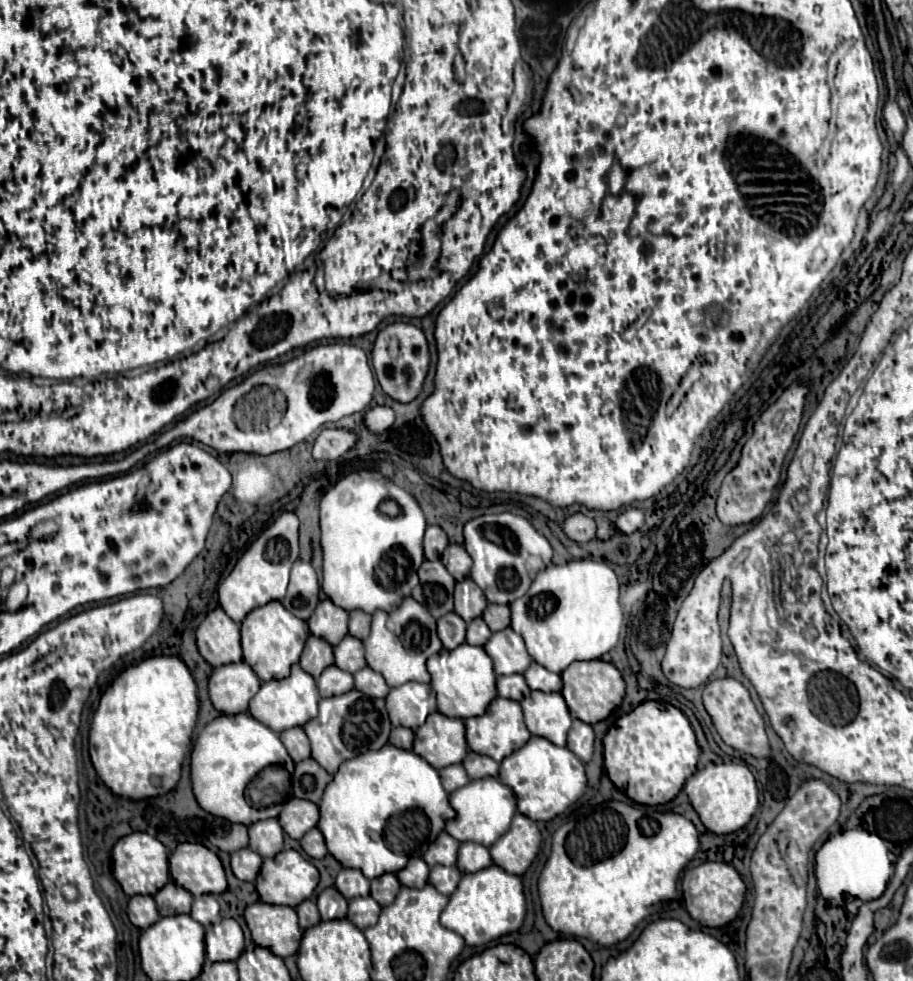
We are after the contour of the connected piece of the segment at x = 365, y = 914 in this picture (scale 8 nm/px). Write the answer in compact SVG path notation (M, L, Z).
M372 896L366 898L352 898L348 902L348 920L356 924L360 930L366 930L378 922L380 906Z

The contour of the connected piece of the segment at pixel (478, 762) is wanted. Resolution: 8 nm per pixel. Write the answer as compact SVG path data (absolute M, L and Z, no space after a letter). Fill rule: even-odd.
M468 752L468 756L464 758L462 764L472 780L484 778L484 776L498 776L498 768L500 768L500 764L496 760L492 760L490 756L474 754L474 752Z

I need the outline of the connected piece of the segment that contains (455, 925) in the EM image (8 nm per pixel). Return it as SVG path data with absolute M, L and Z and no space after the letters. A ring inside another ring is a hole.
M488 866L474 874L464 874L440 914L440 924L464 938L468 946L484 946L504 934L516 932L526 916L526 900L520 876L506 874L500 866Z

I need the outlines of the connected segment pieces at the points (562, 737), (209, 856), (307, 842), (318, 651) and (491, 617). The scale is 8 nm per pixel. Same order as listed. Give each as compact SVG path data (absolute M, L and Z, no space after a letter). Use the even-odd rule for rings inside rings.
M532 692L520 702L524 710L524 722L534 736L542 736L556 746L566 746L566 734L570 730L572 718L566 708L562 694L552 692Z
M178 844L174 854L170 854L170 876L194 896L222 894L226 890L226 876L220 858L202 844Z
M318 828L306 832L304 838L300 840L300 844L302 844L302 850L304 850L310 858L324 858L324 856L328 854L324 836L322 836L322 832L320 832Z
M312 634L306 640L302 658L300 658L300 666L314 676L314 680L322 674L324 668L334 664L334 654L332 654L332 646L324 640L324 638L314 638Z
M488 604L488 608L482 614L484 622L488 624L488 628L492 632L504 630L510 626L510 608L508 606L500 606L500 604Z

